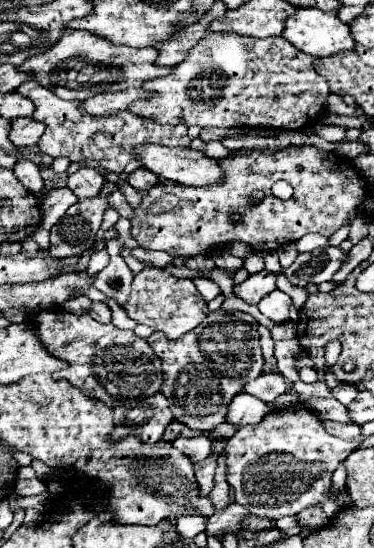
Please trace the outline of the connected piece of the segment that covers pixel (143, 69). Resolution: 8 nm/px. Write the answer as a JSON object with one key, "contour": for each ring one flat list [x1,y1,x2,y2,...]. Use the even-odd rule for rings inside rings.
{"contour":[[73,30,53,44,45,54,37,54,17,66,23,72,33,72,41,86,47,86,63,100,85,100,99,92,117,92,123,88,141,88,145,80,171,74,173,68,155,64,157,48,117,46,107,38,99,38,87,30]]}

